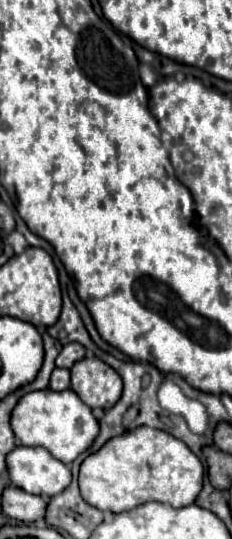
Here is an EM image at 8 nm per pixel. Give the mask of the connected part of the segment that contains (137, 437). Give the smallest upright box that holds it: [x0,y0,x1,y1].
[79,426,201,512]

